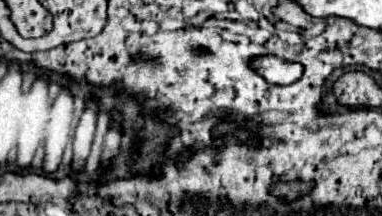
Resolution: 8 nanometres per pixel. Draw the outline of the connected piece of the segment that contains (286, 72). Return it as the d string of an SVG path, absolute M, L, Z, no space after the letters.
M276 55L250 57L250 67L272 85L292 85L304 75L304 65L280 59Z

